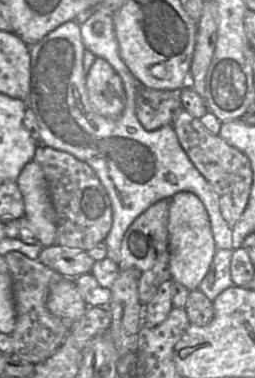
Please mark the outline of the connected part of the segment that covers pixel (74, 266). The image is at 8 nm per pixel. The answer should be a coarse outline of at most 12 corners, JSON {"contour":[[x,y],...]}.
{"contour":[[56,244],[37,260],[69,278],[90,273],[95,263],[84,250]]}

